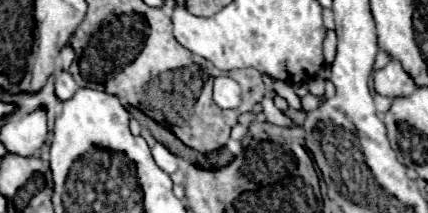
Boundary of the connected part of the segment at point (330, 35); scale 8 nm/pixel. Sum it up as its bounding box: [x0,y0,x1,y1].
[323,30,337,64]

